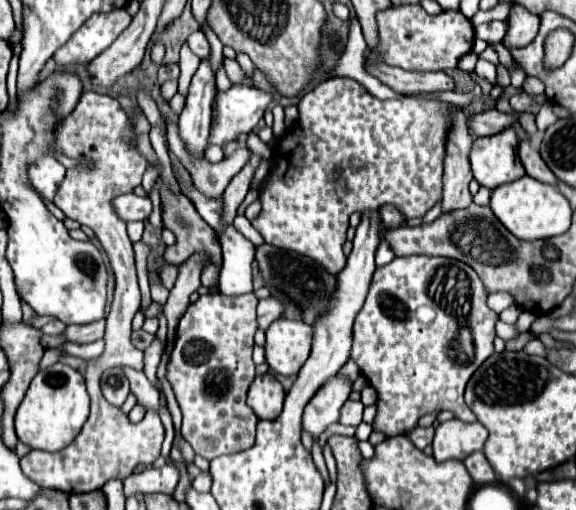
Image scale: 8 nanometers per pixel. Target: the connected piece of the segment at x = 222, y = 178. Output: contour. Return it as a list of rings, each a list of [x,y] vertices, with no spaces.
[[[172,120],[168,122],[168,142],[170,150],[190,172],[198,190],[202,190],[206,196],[220,196],[232,176],[238,174],[250,158],[250,150],[236,150],[232,156],[226,156],[222,162],[216,164],[208,162],[206,156],[192,156],[178,134],[178,124]]]

